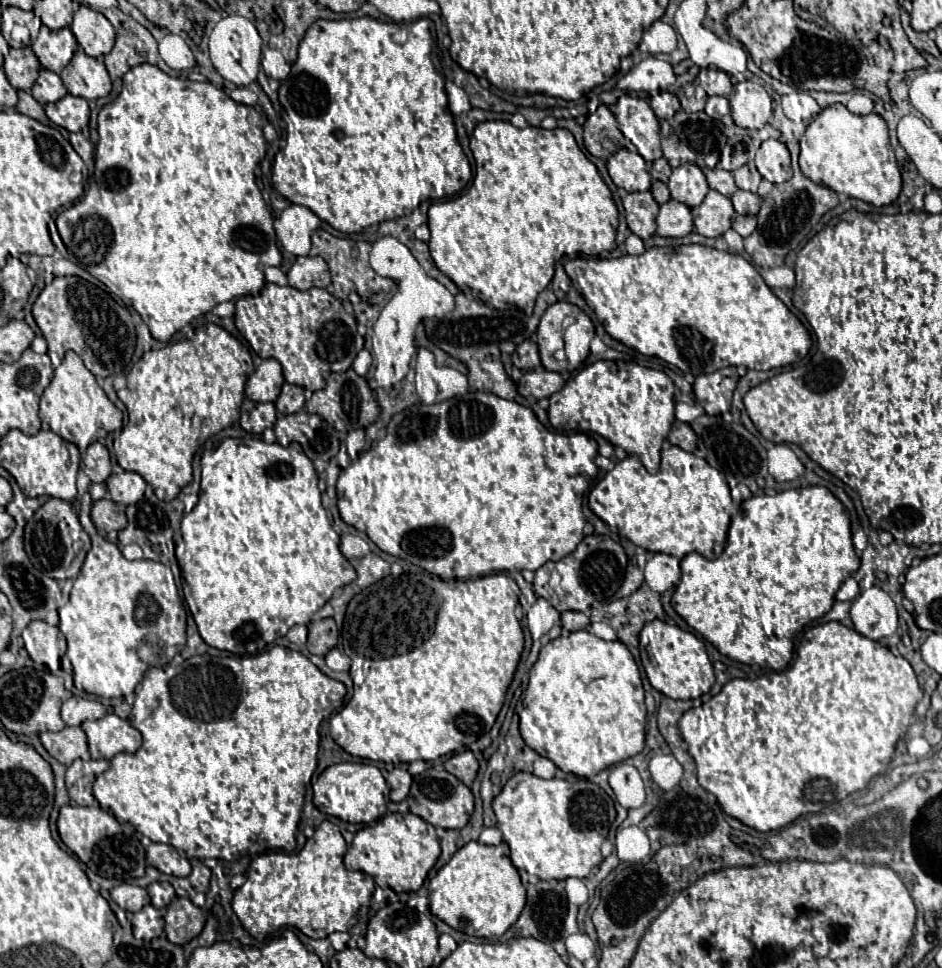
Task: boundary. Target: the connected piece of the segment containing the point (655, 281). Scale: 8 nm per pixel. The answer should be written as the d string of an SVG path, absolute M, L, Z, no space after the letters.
M704 245L651 247L641 255L617 259L571 259L565 263L565 271L613 339L643 355L659 357L683 373L703 375L729 365L745 365L755 370L780 368L801 361L811 347L811 335L803 323L765 285L759 271L735 253Z

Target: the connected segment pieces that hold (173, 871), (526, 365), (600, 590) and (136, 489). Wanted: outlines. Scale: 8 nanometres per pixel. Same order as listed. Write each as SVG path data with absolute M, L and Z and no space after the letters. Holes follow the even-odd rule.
M151 843L147 849L147 863L159 869L161 873L175 875L175 877L187 877L191 873L189 861L181 857L173 845Z
M523 341L515 349L515 353L511 355L511 359L513 359L513 365L519 367L521 371L533 371L533 369L537 371L537 369L543 369L541 359L539 359L539 349L537 349L537 345L533 341Z
M591 535L585 537L577 549L567 555L561 561L549 561L543 567L539 567L535 571L535 581L533 581L533 589L537 597L545 597L557 611L587 611L591 607L593 601L609 601L615 591L623 585L625 579L625 569L627 569L627 555L621 547L621 543L617 543L611 537L603 537L603 535ZM551 569L557 569L563 575L563 589L565 595L559 597L551 587L549 587L549 573Z
M123 471L119 475L111 475L107 479L107 487L109 487L109 495L115 503L133 505L133 503L143 499L147 483L139 473Z

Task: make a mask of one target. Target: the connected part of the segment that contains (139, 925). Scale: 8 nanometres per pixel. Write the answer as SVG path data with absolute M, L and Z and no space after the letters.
M151 904L134 913L131 916L131 923L134 937L144 941L158 937L165 924L159 910Z

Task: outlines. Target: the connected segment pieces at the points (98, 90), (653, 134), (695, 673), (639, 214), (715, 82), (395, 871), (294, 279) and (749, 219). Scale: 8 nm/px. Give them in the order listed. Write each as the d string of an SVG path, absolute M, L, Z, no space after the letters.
M77 49L73 61L61 71L61 79L71 95L85 97L89 101L109 95L111 79L105 65L89 57L83 49Z
M621 95L615 105L615 117L619 121L621 133L637 147L647 165L663 157L659 119L643 99Z
M655 619L643 627L639 635L639 643L643 651L641 661L645 667L645 673L651 685L663 695L671 699L697 699L709 693L709 689L713 687L715 683L713 665L709 661L703 641L697 635Z
M649 191L645 193L629 193L623 199L623 207L625 207L625 217L627 217L627 225L629 229L641 237L641 239L649 239L657 225L657 213L659 213L659 205L653 199L653 195Z
M716 68L700 69L698 74L698 84L707 91L707 95L723 95L729 97L733 91L731 79L725 71Z
M391 813L387 817L381 817L379 821L363 827L349 851L345 855L345 867L353 871L363 871L375 879L375 888L383 889L385 901L376 903L372 901L370 907L374 911L399 901L401 892L414 892L423 885L429 869L435 865L439 857L439 839L435 835L435 827L423 821L421 817L407 813Z
M297 257L287 273L289 285L307 291L311 287L327 287L331 283L331 273L323 257Z
M739 215L735 221L733 221L733 229L741 235L741 237L747 237L755 231L757 227L757 219L753 215Z

